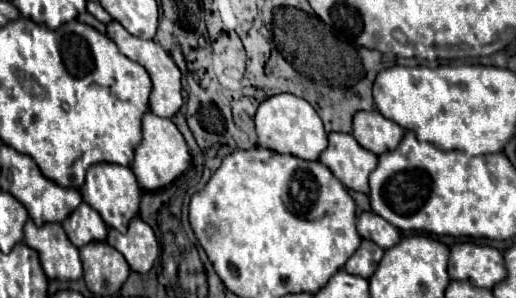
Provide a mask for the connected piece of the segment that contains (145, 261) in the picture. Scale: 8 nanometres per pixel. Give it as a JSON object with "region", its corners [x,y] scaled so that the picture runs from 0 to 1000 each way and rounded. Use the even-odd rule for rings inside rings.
{"region":[[[264,725],[264,738],[256,738],[256,752],[248,758],[248,772],[240,785],[225,779],[225,772],[209,772],[209,819],[217,819],[248,879],[248,893],[267,913],[267,919],[283,919],[291,913],[291,899],[298,893],[302,866],[306,866],[306,805],[295,779],[295,765],[287,752],[279,752],[279,738],[271,738]]]}

